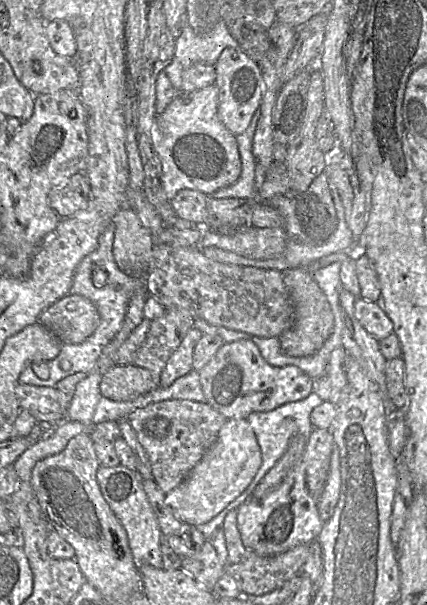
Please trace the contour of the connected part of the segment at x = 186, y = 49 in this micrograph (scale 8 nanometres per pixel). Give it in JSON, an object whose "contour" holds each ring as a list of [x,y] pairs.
{"contour":[[[222,19],[206,34],[197,34],[186,26],[175,38],[174,56],[164,71],[172,86],[180,90],[184,70],[198,63],[215,65],[222,51],[228,47],[239,48]]]}

